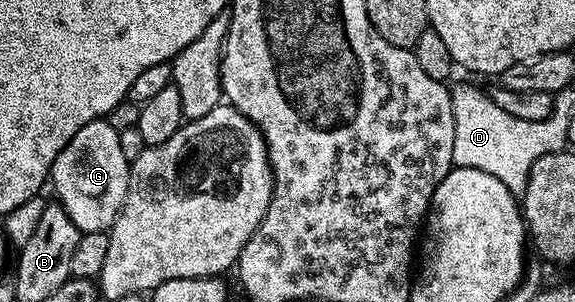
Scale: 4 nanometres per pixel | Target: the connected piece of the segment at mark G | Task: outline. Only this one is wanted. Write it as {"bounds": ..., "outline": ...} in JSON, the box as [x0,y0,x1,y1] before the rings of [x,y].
{"bounds":[49,120,131,234],"outline":[[[100,120],[85,124],[85,128],[81,128],[81,132],[77,132],[77,136],[69,140],[69,144],[65,144],[65,148],[59,153],[51,169],[49,182],[52,187],[55,185],[54,197],[69,214],[69,220],[73,220],[73,224],[77,224],[79,231],[85,234],[98,230],[110,231],[112,222],[123,207],[131,175],[129,159],[125,156],[125,152],[121,152],[119,130],[111,127],[109,123],[110,121]]]}

